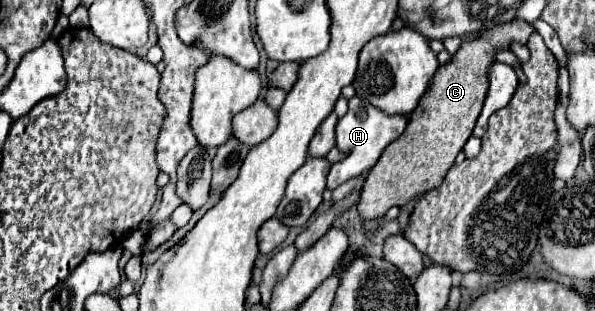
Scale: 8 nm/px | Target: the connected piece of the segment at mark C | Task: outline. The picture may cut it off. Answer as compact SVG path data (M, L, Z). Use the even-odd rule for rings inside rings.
M515 19L511 23L485 31L481 39L475 39L471 43L465 39L453 61L439 67L433 77L431 89L421 97L417 109L411 113L405 133L383 151L381 159L367 175L361 199L357 203L357 211L363 219L383 217L389 207L401 207L411 199L421 197L423 193L441 185L449 167L455 163L457 153L471 137L475 121L481 113L489 85L487 69L495 61L493 51L509 49L513 41L527 43L531 33L531 23Z

